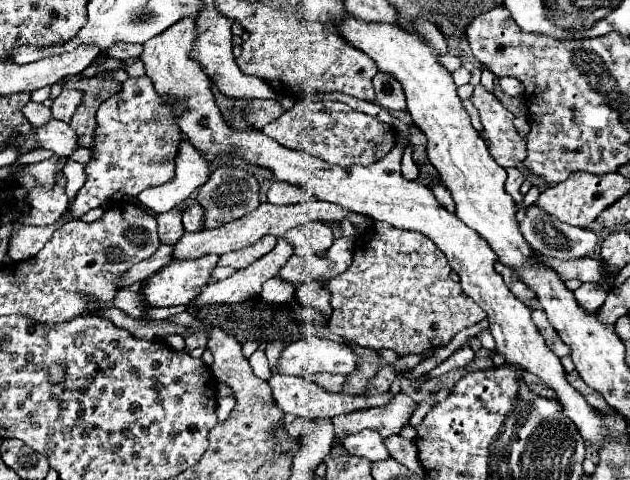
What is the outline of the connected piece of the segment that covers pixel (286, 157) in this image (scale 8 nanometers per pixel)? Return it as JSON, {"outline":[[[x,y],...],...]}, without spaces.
{"outline":[[[193,18],[179,20],[173,28],[165,30],[161,36],[155,36],[153,40],[143,44],[145,50],[141,54],[141,60],[155,90],[161,96],[169,96],[173,106],[173,116],[177,118],[181,132],[185,132],[185,136],[189,138],[189,142],[195,146],[197,152],[201,152],[207,160],[237,156],[247,164],[267,168],[275,180],[299,186],[317,200],[333,202],[349,212],[369,216],[371,220],[381,220],[397,228],[415,230],[429,236],[437,244],[437,248],[447,256],[451,268],[459,274],[463,292],[487,312],[487,318],[491,322],[489,330],[497,342],[497,352],[503,354],[509,364],[517,364],[523,370],[533,372],[541,380],[545,380],[545,384],[549,384],[549,388],[557,392],[565,416],[575,422],[581,436],[591,446],[599,448],[605,442],[601,418],[583,400],[583,396],[577,396],[577,392],[569,388],[569,382],[565,380],[565,370],[559,358],[547,348],[543,336],[537,332],[529,308],[509,292],[501,276],[495,272],[493,264],[497,262],[497,254],[479,234],[467,228],[457,218],[457,214],[451,214],[445,208],[441,208],[429,186],[421,182],[409,182],[401,176],[401,156],[403,156],[401,140],[397,140],[395,148],[377,164],[369,166],[353,164],[343,168],[343,166],[333,166],[307,152],[285,148],[277,144],[273,138],[265,136],[261,130],[235,130],[227,124],[227,120],[219,112],[215,96],[211,92],[209,78],[205,76],[201,66],[189,58],[193,40],[195,40],[195,20]]]}

